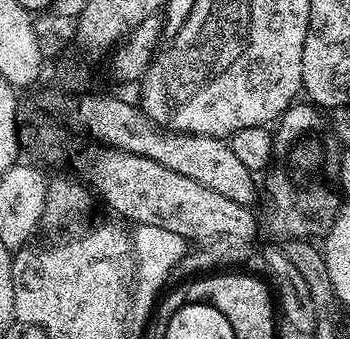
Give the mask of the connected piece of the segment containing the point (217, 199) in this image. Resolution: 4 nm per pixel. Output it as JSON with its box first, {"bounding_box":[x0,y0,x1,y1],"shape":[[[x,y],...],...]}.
{"bounding_box":[78,149,259,243],"shape":[[[97,149],[99,150],[80,152],[80,172],[78,171],[78,173],[86,179],[90,189],[98,197],[99,194],[103,197],[103,202],[109,209],[116,210],[120,214],[120,216],[118,215],[120,219],[128,218],[131,224],[140,226],[165,228],[165,232],[177,232],[177,236],[181,236],[184,240],[229,238],[245,240],[250,243],[256,241],[255,237],[259,234],[259,222],[255,219],[254,209],[251,206],[237,204],[237,200],[229,200],[229,196],[221,196],[221,192],[213,192],[213,188],[205,188],[205,184],[197,184],[197,180],[189,180],[189,176],[181,176],[181,172],[173,172],[173,168],[165,168],[145,156],[137,156],[133,152],[124,150]]]}

